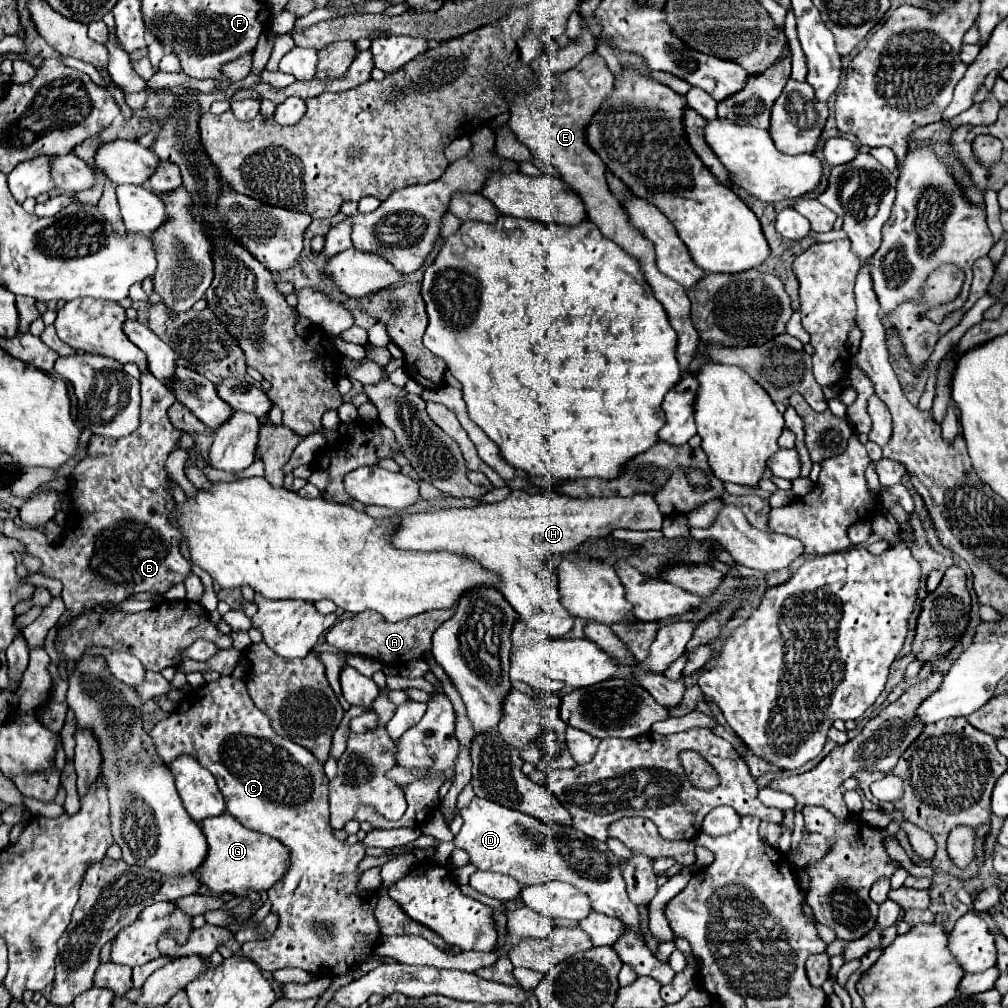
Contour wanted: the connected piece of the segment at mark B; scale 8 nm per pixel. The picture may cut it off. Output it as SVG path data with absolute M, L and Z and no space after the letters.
M152 374L140 376L140 386L140 426L132 434L116 440L92 436L86 448L86 458L70 476L72 514L64 528L64 540L58 546L48 546L42 532L38 532L36 528L16 528L12 520L6 520L2 528L2 534L20 540L22 544L26 544L32 556L38 556L42 560L42 572L46 576L58 578L64 584L62 598L66 610L72 610L72 616L88 612L102 602L120 604L122 600L138 592L166 594L168 588L172 588L174 584L184 584L184 580L192 574L190 562L180 554L180 534L174 526L170 526L168 520L168 514L174 508L174 500L168 490L164 460L176 448L182 432L170 424L166 410L176 402L176 398Z

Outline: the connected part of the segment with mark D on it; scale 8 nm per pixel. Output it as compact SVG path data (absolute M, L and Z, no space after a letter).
M474 798L460 810L460 816L464 818L464 826L454 836L456 848L466 850L470 854L470 862L478 870L508 874L522 886L544 884L552 880L570 882L590 898L590 906L596 912L614 916L628 928L640 932L638 908L626 894L622 864L604 842L586 838L586 834L574 826L538 822L538 818L504 808L486 798Z

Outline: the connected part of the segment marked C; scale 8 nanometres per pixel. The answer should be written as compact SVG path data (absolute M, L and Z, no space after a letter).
M220 676L216 682L208 682L208 684L200 686L200 688L190 690L186 698L188 698L188 700L180 702L178 708L176 708L168 718L160 720L160 722L150 730L150 738L152 738L154 746L156 746L158 756L160 756L166 764L168 764L170 760L178 758L180 754L190 754L190 756L194 756L206 770L210 770L210 772L214 774L216 784L218 784L220 792L224 794L226 810L228 810L242 826L252 828L252 830L258 830L258 832L264 832L264 834L270 834L272 838L280 840L280 842L290 850L290 860L288 860L288 870L286 870L286 874L280 878L280 882L276 882L276 884L268 890L268 898L270 898L270 902L272 902L272 912L278 914L278 918L280 918L278 928L276 928L274 936L268 940L246 942L246 944L242 946L242 954L244 954L246 958L250 958L252 962L256 962L256 964L258 964L262 970L266 970L266 972L274 972L274 970L280 970L280 968L302 968L302 970L306 970L306 972L310 972L310 974L314 974L314 976L318 976L318 978L322 978L322 976L324 976L324 978L334 978L334 976L340 976L340 974L352 970L352 968L354 968L354 960L356 960L354 944L356 944L358 936L360 936L360 934L370 934L370 942L372 942L372 944L378 940L378 932L380 932L380 930L378 930L378 924L376 924L376 918L374 918L374 908L376 908L376 896L378 896L378 894L376 894L376 892L362 892L362 890L356 888L356 880L358 880L356 866L358 866L358 862L364 858L364 846L362 846L360 842L354 844L354 846L348 846L348 844L344 844L342 840L334 838L334 834L332 834L332 828L330 828L330 822L328 822L328 820L330 820L330 814L328 814L328 810L330 810L330 806L328 806L328 780L326 780L326 776L324 776L322 764L320 764L308 750L304 750L302 746L298 746L298 744L294 744L292 740L286 740L286 738L278 736L278 734L274 734L274 730L272 730L272 726L270 726L266 714L264 714L262 710L254 708L254 702L252 702L252 698L248 696L248 690L246 690L244 680L234 680L232 676Z

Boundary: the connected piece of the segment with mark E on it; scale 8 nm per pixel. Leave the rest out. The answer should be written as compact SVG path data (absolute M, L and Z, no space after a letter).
M592 52L584 56L570 72L566 74L554 74L547 69L547 60L542 59L542 70L534 72L537 80L536 88L524 96L510 96L512 106L510 106L510 128L516 134L516 138L528 146L528 150L544 160L550 166L556 166L560 170L562 180L582 198L588 218L600 228L600 232L620 244L628 254L640 260L642 270L646 274L648 284L654 288L654 296L658 302L662 302L664 310L668 312L672 328L678 332L678 364L680 372L686 374L690 362L696 358L696 350L700 346L698 332L694 330L690 322L690 300L686 296L686 290L674 282L672 278L664 276L654 262L654 248L648 240L642 238L638 230L634 230L628 224L628 218L622 210L622 204L610 194L604 172L606 164L602 158L588 146L586 140L586 130L592 122L592 116L598 112L602 102L614 92L614 74L608 70L606 60L598 54Z

